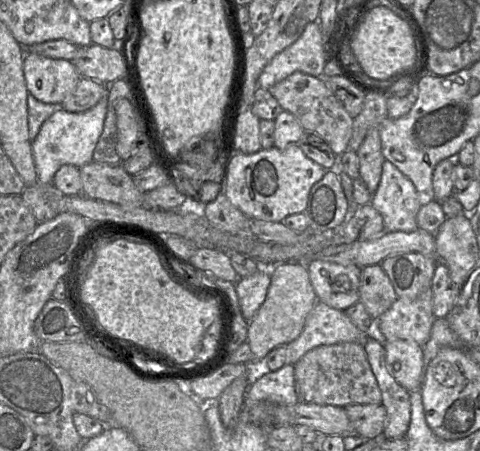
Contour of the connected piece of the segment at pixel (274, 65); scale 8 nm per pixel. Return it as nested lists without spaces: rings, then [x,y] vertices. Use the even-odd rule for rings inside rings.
[[[319,21],[308,22],[301,36],[276,54],[265,66],[258,79],[258,87],[269,90],[295,72],[323,77],[328,60]]]

